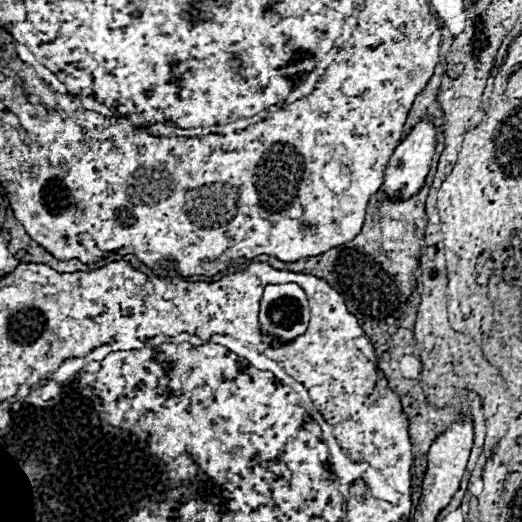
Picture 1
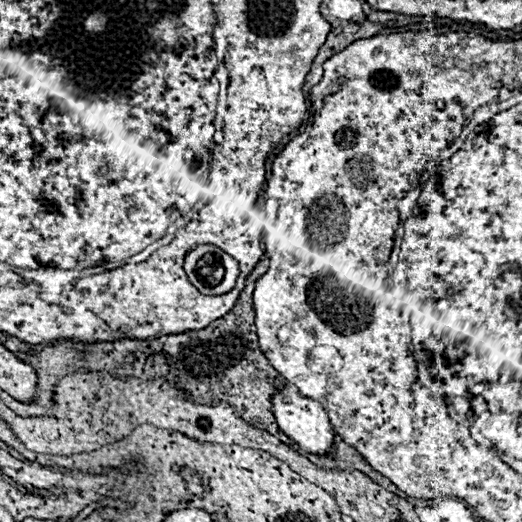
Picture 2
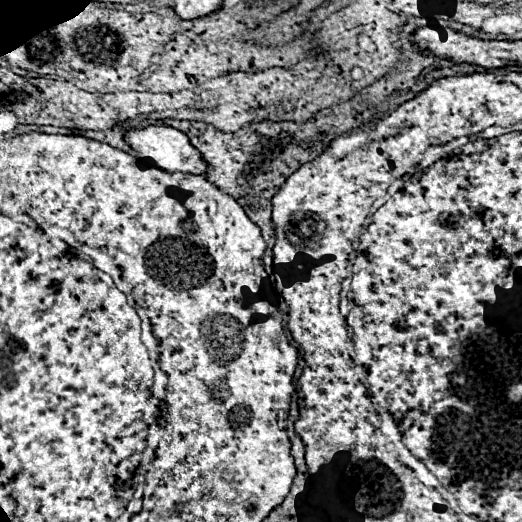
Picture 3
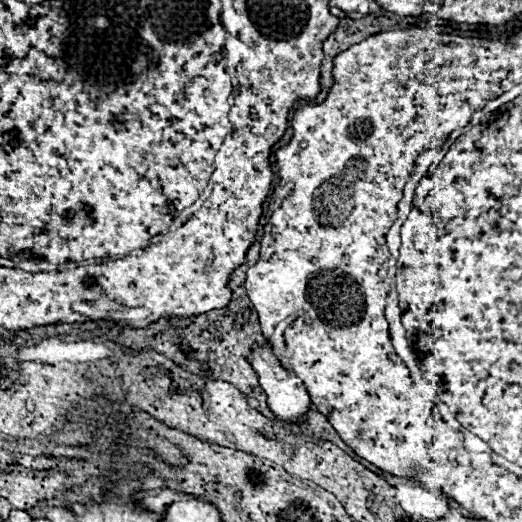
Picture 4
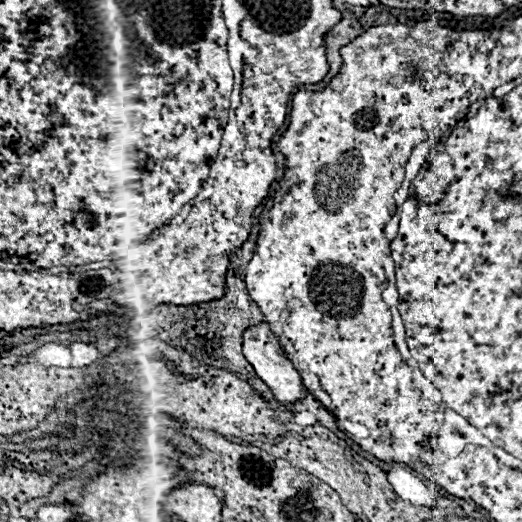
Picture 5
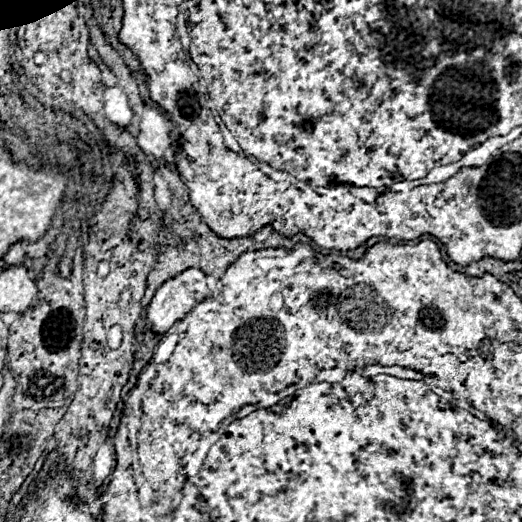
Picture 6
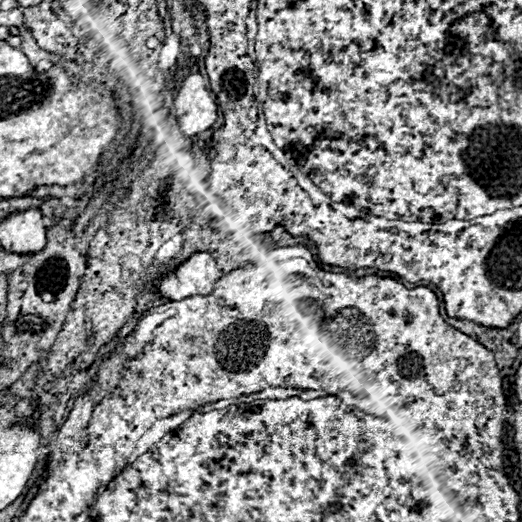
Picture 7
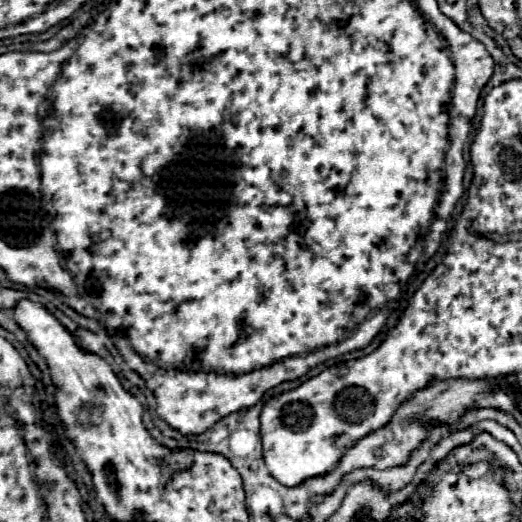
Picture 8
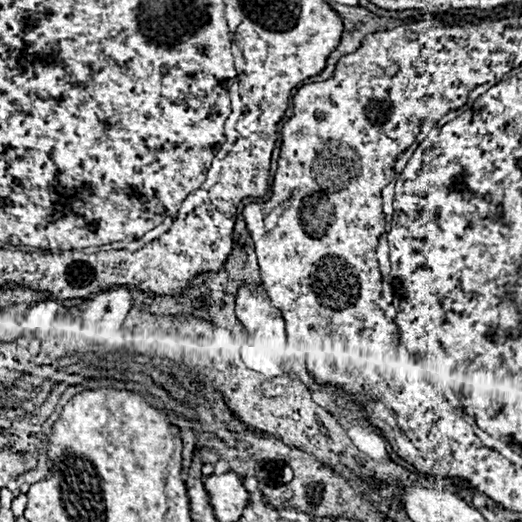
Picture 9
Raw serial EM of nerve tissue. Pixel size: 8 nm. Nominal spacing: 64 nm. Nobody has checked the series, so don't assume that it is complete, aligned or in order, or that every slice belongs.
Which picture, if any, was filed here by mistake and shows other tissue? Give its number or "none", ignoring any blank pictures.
8

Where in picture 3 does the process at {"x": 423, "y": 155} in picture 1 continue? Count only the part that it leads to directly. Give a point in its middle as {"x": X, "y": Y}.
{"x": 159, "y": 146}

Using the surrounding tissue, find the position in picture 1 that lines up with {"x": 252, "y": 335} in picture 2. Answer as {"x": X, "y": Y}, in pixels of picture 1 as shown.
{"x": 334, "y": 251}

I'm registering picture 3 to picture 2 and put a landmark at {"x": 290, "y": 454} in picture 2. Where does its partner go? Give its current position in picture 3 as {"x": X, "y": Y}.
{"x": 147, "y": 106}

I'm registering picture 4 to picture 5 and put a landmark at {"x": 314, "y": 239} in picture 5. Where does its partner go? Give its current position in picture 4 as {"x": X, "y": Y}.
{"x": 315, "y": 245}

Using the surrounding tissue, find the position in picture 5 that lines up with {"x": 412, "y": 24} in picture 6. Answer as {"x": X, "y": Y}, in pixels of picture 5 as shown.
{"x": 89, "y": 45}

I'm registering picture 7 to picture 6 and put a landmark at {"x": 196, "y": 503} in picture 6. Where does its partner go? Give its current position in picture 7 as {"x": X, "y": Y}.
{"x": 134, "y": 479}

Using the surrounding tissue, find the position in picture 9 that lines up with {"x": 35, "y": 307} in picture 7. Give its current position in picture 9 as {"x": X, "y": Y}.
{"x": 296, "y": 492}

